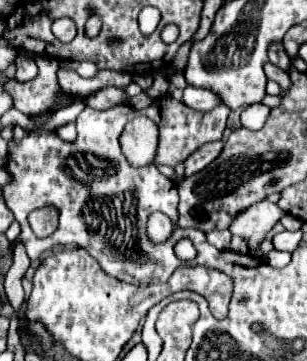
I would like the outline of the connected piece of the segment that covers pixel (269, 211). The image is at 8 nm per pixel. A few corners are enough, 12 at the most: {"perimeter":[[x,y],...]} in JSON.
{"perimeter":[[263,200],[241,210],[231,234],[255,248],[281,220],[277,204]]}

